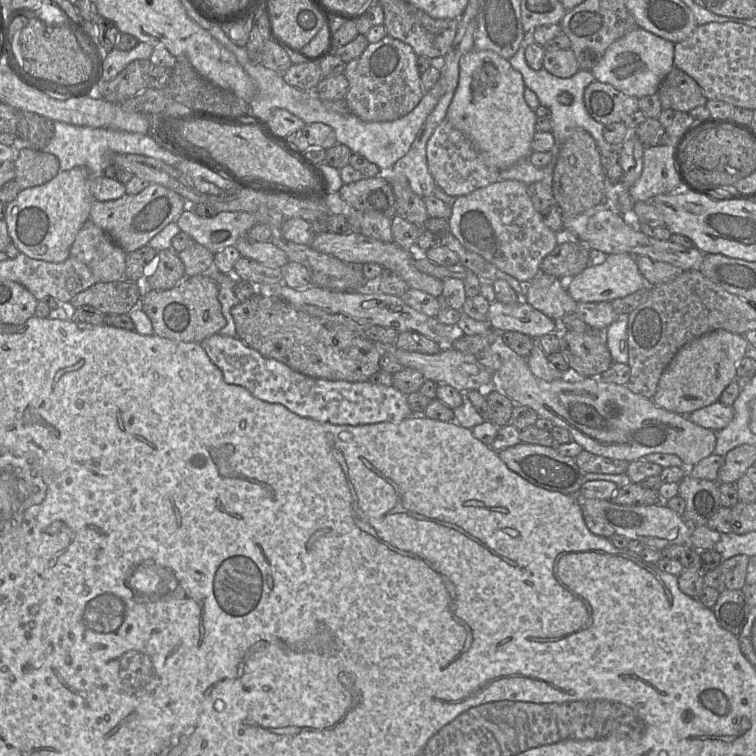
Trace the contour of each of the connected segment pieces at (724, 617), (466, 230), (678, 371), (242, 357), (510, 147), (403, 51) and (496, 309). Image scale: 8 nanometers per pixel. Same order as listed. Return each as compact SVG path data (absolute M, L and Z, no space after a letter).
M722 589L712 608L719 624L738 636L742 631L751 606L741 590Z
M504 180L459 196L448 218L448 229L467 250L480 255L523 284L540 273L543 259L562 238L543 221L534 208L527 186L516 180Z
M714 330L689 341L680 348L662 373L652 397L653 402L667 411L687 416L719 401L723 390L736 378L737 366L745 357L748 345L743 334L725 330Z
M215 334L199 343L221 370L226 383L248 390L268 403L279 403L292 413L320 423L365 425L400 422L411 415L407 395L391 386L343 380L327 380L303 375L282 362L264 357L237 337Z
M474 48L460 61L459 83L446 120L466 136L489 167L501 171L532 153L537 115L524 99L525 88L522 74L491 50Z
M388 35L376 43L369 43L359 57L345 64L343 74L348 81L345 103L350 113L364 122L388 122L411 112L425 94L416 60L417 55L412 47Z
M498 300L490 303L487 321L498 333L517 331L533 339L559 331L558 322L533 308L524 300L514 305Z

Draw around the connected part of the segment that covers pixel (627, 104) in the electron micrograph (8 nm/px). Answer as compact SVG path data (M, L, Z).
M596 79L585 88L584 103L590 116L604 126L624 122L639 110L638 98Z

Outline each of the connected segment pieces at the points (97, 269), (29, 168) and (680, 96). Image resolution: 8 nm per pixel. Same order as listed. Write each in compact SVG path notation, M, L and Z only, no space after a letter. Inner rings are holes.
M90 220L79 230L69 257L87 265L95 283L127 280L126 252Z
M28 147L16 150L14 167L21 190L47 183L60 171L55 155Z
M676 67L664 78L657 94L663 109L686 113L695 107L705 106L708 101L698 83Z

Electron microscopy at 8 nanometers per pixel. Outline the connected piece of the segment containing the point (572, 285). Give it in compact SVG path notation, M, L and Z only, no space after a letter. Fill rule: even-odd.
M618 253L599 255L580 274L566 281L566 289L570 296L577 302L603 302L623 298L640 289L652 287L642 276L633 255Z

